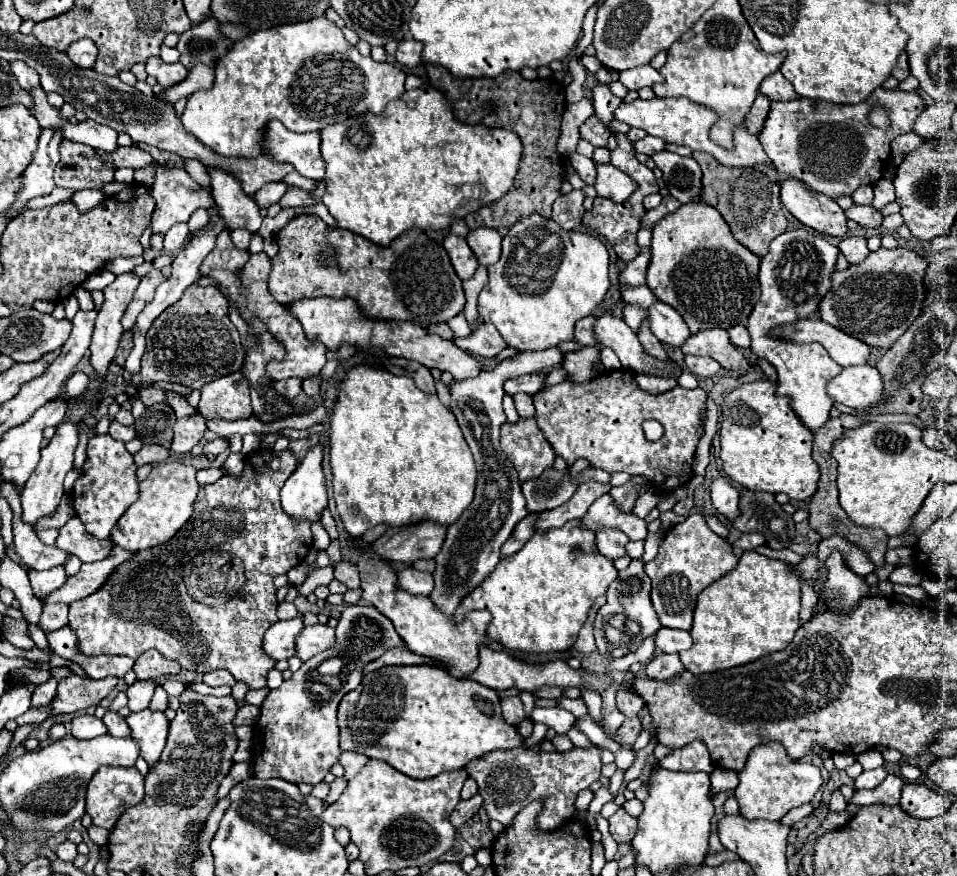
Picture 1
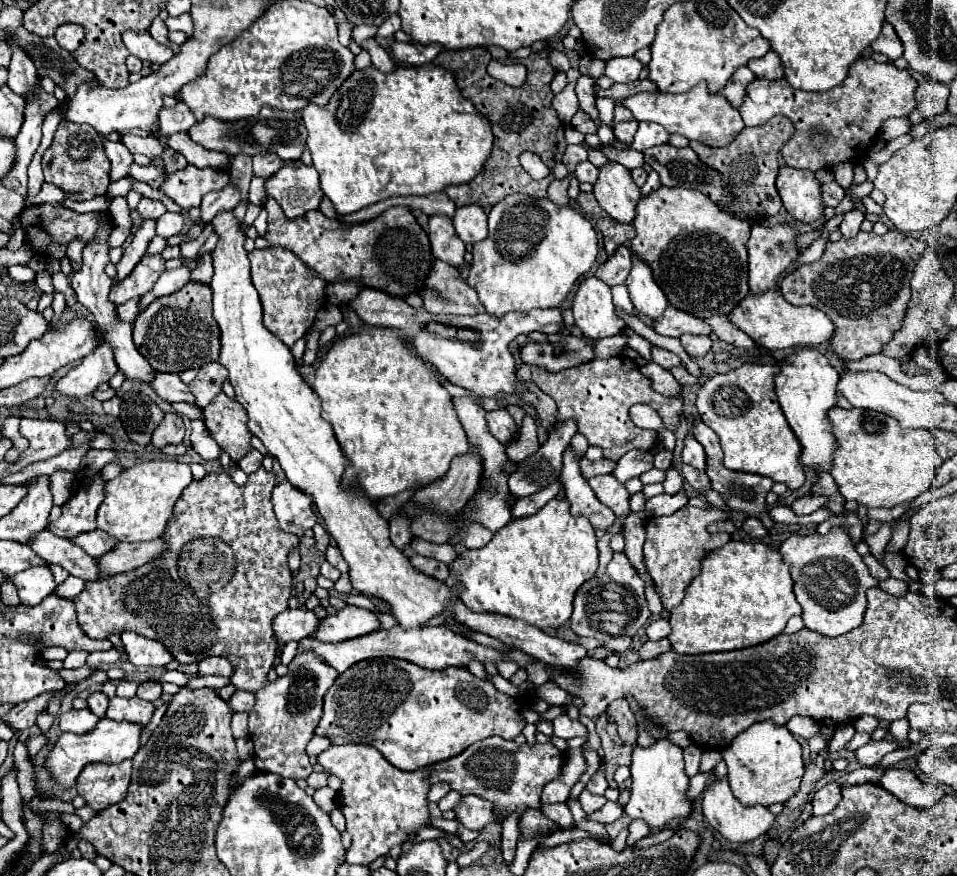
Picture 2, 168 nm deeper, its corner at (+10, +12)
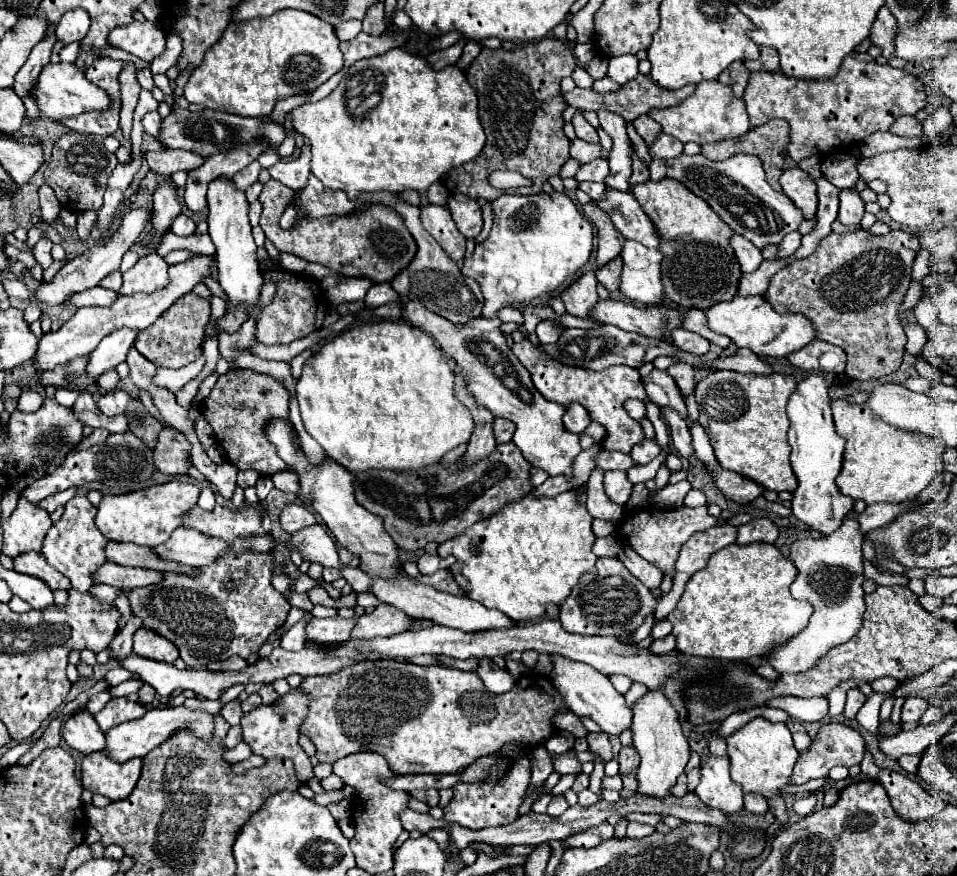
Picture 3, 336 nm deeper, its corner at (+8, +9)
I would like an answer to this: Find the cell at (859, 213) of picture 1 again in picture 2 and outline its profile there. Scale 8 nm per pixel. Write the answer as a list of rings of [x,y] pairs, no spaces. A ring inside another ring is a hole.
[[[829,182],[829,184],[823,184],[821,186],[821,196],[823,196],[825,208],[835,208],[843,200],[845,190],[839,188],[835,182]]]

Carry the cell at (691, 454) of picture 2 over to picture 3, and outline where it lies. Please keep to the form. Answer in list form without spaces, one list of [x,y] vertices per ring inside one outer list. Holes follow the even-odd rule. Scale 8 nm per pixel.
[[[661,409],[665,421],[669,423],[671,427],[671,441],[673,441],[673,447],[677,449],[677,453],[683,457],[683,459],[691,459],[693,457],[693,445],[691,445],[691,433],[687,429],[687,423],[677,415],[677,411],[673,409]]]

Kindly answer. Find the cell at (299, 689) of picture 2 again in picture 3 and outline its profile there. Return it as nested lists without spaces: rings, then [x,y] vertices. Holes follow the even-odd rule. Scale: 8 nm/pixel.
[[[293,687],[287,695],[281,695],[275,703],[259,705],[253,711],[245,713],[241,719],[243,739],[251,745],[253,753],[261,755],[265,759],[271,759],[271,757],[291,759],[295,765],[295,771],[297,771],[297,779],[301,779],[301,783],[309,783],[315,777],[313,765],[299,745],[301,723],[305,721],[307,713],[309,713],[309,695],[305,695],[305,691],[301,691],[301,687]]]

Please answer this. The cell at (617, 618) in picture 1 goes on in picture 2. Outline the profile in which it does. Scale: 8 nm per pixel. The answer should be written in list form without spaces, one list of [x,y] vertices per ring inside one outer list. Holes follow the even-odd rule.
[[[615,552],[613,560],[607,564],[603,576],[595,576],[579,588],[573,600],[573,614],[569,618],[571,630],[577,636],[589,636],[601,644],[617,636],[635,636],[639,628],[645,626],[651,612],[647,608],[643,580],[637,576],[623,552]]]

